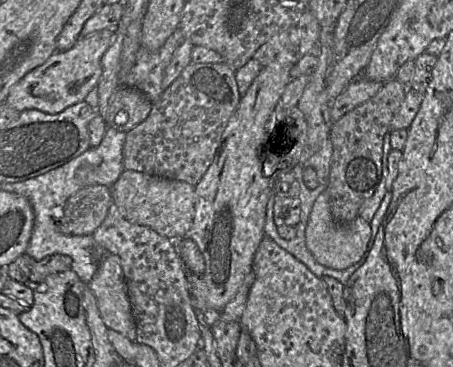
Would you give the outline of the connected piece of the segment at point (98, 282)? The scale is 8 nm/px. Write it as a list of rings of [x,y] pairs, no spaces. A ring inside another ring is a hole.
[[[112,254],[97,264],[92,280],[87,284],[93,293],[99,314],[107,328],[136,340],[136,325],[127,294],[120,259]]]

